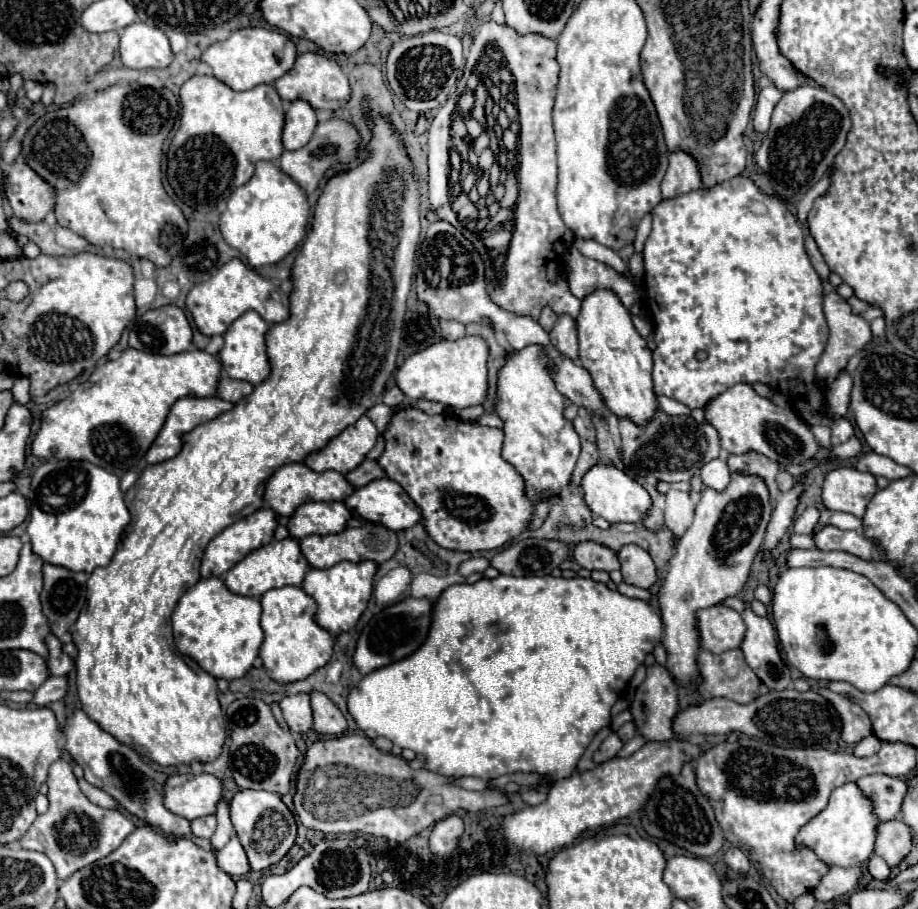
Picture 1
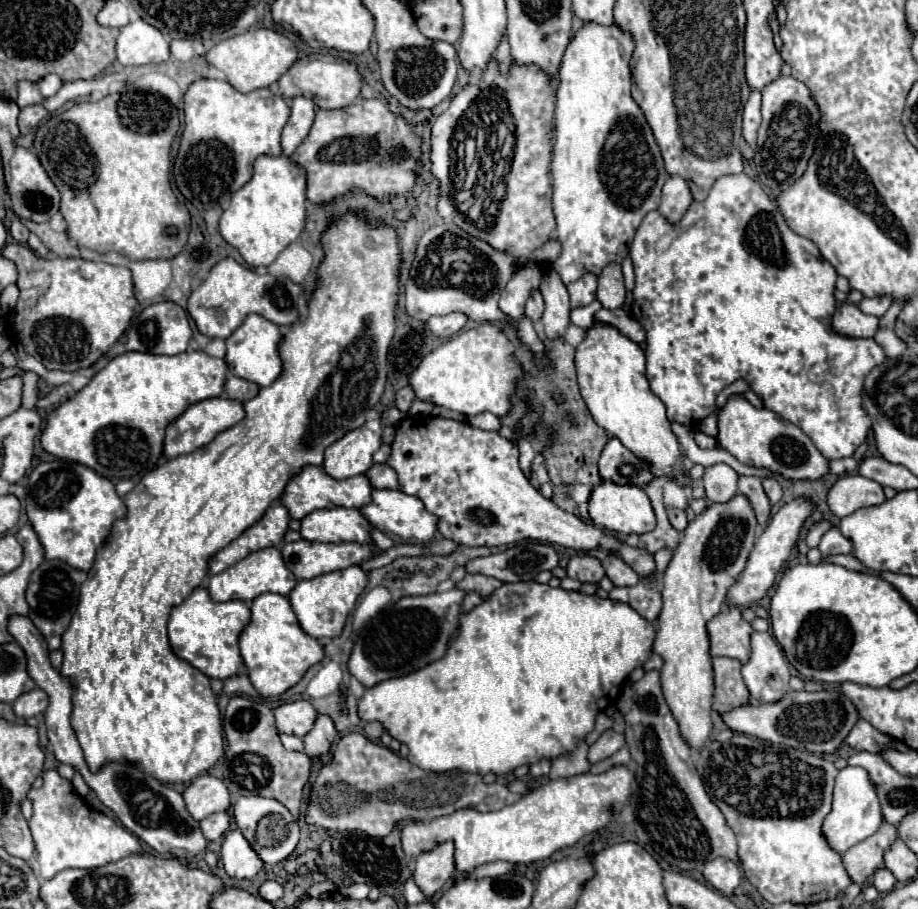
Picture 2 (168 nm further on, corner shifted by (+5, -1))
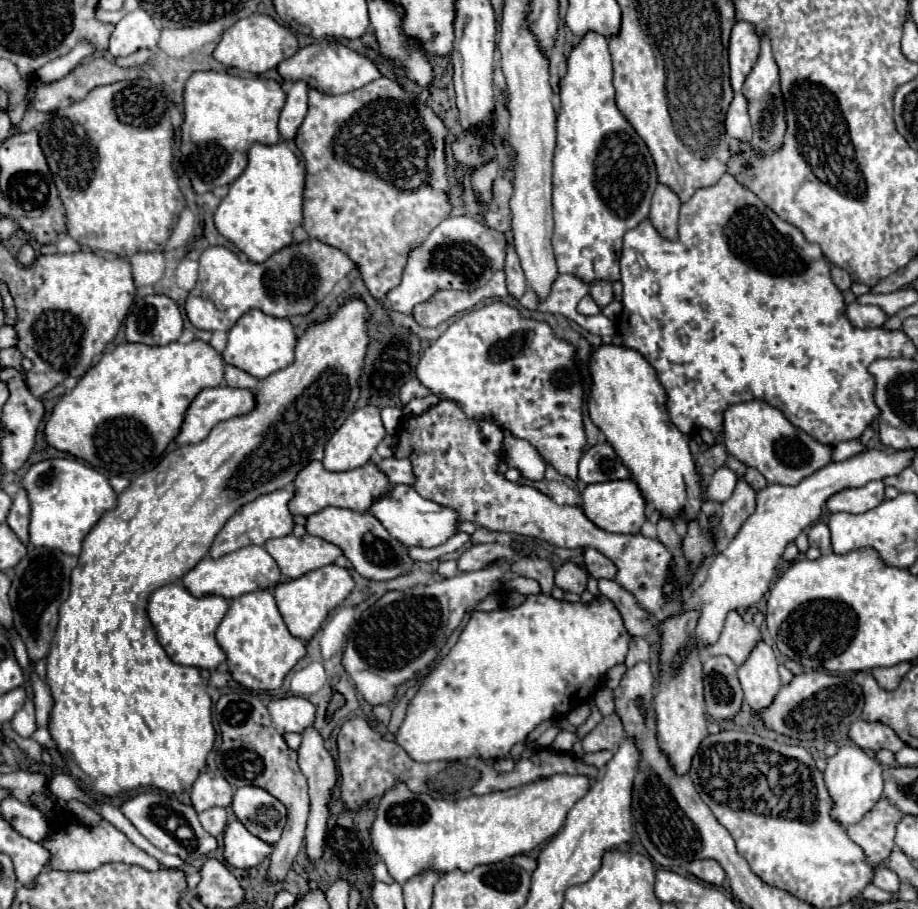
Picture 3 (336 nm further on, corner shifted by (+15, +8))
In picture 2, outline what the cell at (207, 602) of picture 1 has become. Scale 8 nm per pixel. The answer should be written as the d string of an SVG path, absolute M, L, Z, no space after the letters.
M196 588L182 604L178 604L168 620L168 638L174 654L208 678L226 680L244 664L240 654L240 634L250 624L250 608L240 600L214 602L206 588Z

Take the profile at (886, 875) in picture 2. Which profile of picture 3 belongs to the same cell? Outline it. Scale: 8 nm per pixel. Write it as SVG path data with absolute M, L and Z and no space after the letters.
M878 867L876 869L874 885L880 887L882 891L888 891L888 893L898 893L898 889L900 889L900 881L898 881L896 873L890 871L890 869L886 869L886 867Z

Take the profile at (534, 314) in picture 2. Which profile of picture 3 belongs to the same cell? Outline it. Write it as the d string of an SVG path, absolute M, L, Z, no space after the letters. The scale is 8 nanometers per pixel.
M508 245L506 251L506 263L504 263L504 273L506 273L506 285L508 285L508 293L514 295L516 299L520 299L524 295L524 283L526 283L526 277L522 273L522 267L520 267L520 261L518 261L518 255L514 251L512 245Z

